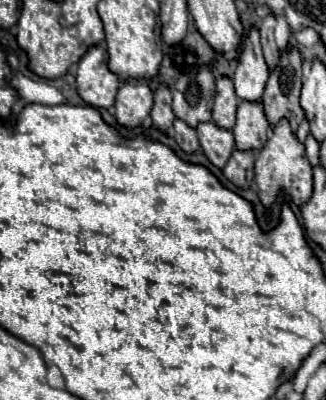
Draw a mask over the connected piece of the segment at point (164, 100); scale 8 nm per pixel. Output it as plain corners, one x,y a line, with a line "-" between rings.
159,83
155,91
155,105
151,109
151,119
153,119
153,125
161,131
167,131
173,125
175,113
171,109
171,91
165,83

